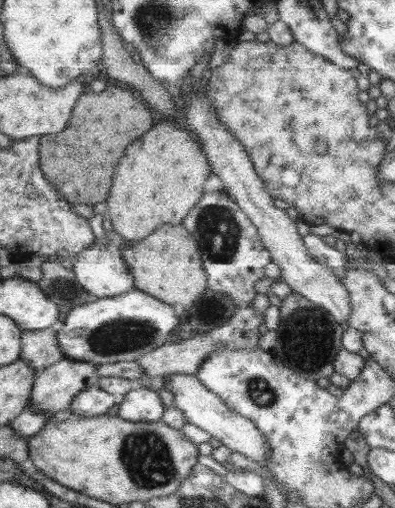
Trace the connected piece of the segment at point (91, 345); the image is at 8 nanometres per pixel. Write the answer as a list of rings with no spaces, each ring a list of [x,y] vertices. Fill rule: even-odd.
[[[138,288],[114,297],[96,299],[94,302],[77,306],[67,314],[63,325],[57,328],[58,345],[65,356],[76,361],[90,362],[96,365],[116,362],[137,361],[166,344],[172,344],[171,336],[180,324],[178,307],[166,304],[154,295]]]

